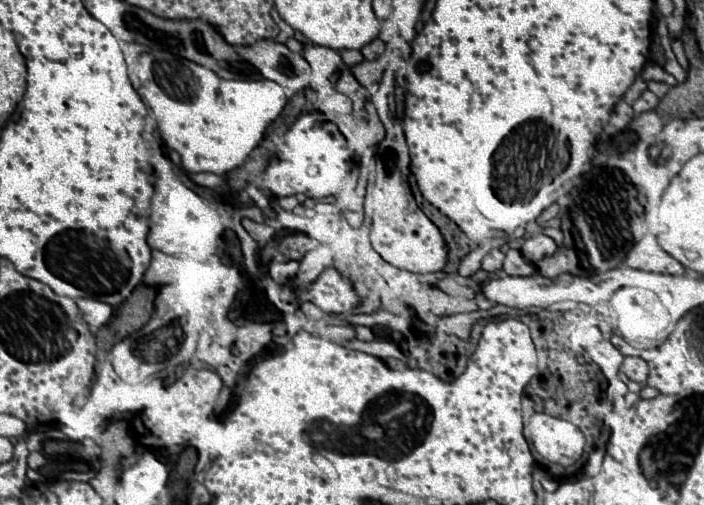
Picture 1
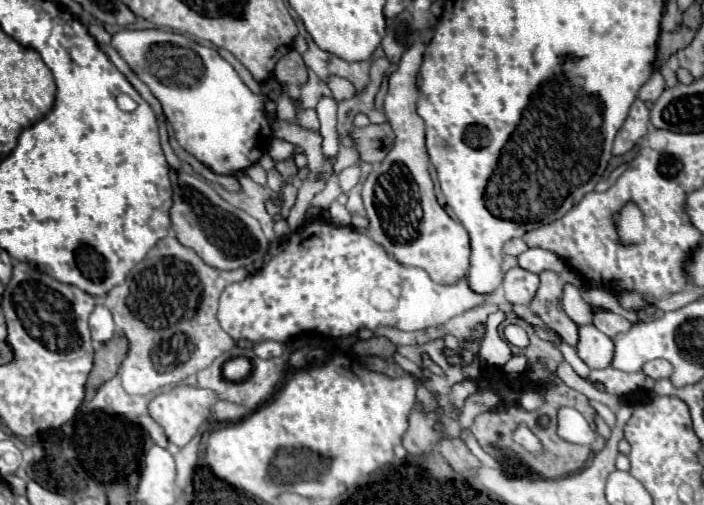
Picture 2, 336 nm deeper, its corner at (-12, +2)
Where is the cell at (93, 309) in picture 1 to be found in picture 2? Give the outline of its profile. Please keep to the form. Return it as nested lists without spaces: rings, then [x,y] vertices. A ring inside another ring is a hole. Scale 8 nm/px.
[[[98,304],[94,312],[90,314],[90,330],[96,342],[108,342],[114,336],[116,332],[114,318],[112,318],[112,312],[104,304]]]

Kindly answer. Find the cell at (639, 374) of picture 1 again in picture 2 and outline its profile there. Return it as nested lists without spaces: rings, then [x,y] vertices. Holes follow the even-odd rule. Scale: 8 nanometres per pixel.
[[[650,360],[642,366],[642,372],[646,376],[650,376],[652,380],[660,380],[660,378],[670,378],[672,374],[672,366],[668,366],[668,362],[664,360]]]

